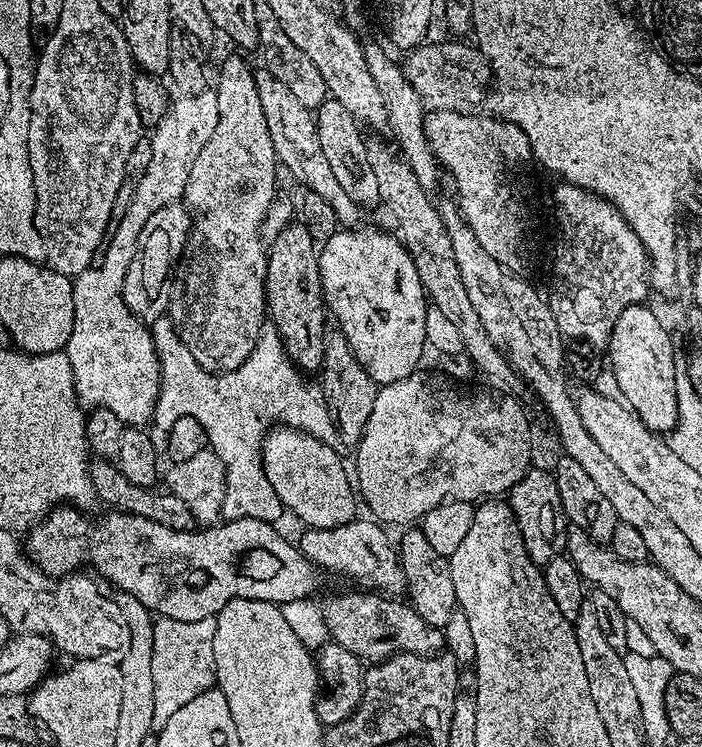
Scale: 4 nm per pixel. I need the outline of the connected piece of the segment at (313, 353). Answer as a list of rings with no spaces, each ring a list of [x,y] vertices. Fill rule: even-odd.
[[[293,222],[267,245],[268,265],[264,298],[271,327],[279,333],[288,355],[297,368],[308,374],[319,373],[324,367],[324,330],[326,305],[320,281],[318,241],[310,238],[303,222]]]

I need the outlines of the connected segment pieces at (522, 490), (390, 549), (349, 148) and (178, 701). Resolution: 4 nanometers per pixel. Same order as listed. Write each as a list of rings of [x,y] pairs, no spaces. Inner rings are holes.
[[[529,467],[524,477],[507,491],[506,502],[512,507],[526,554],[534,563],[543,566],[565,551],[566,517],[560,506],[555,475],[549,469],[547,472],[544,468]]]
[[[354,518],[337,528],[309,528],[303,529],[298,547],[317,569],[346,572],[356,580],[361,580],[361,585],[371,585],[373,589],[396,598],[405,591],[404,571],[400,565],[400,553],[397,545],[383,532],[381,525],[375,519],[360,520]],[[372,583],[372,584],[368,584]]]
[[[331,98],[321,102],[314,117],[319,144],[322,145],[323,153],[326,154],[339,185],[350,194],[350,198],[357,203],[360,209],[368,210],[368,208],[377,207],[380,204],[378,182],[374,178],[374,166],[366,154],[366,136],[365,133],[360,133],[363,132],[361,125],[356,123],[350,110],[346,110],[346,106],[342,106],[342,102]]]
[[[161,616],[155,621],[154,658],[151,659],[151,672],[154,674],[153,729],[166,726],[171,716],[186,706],[186,702],[198,698],[198,694],[216,684],[215,629],[213,618],[202,618],[198,622],[178,622],[174,618]]]

